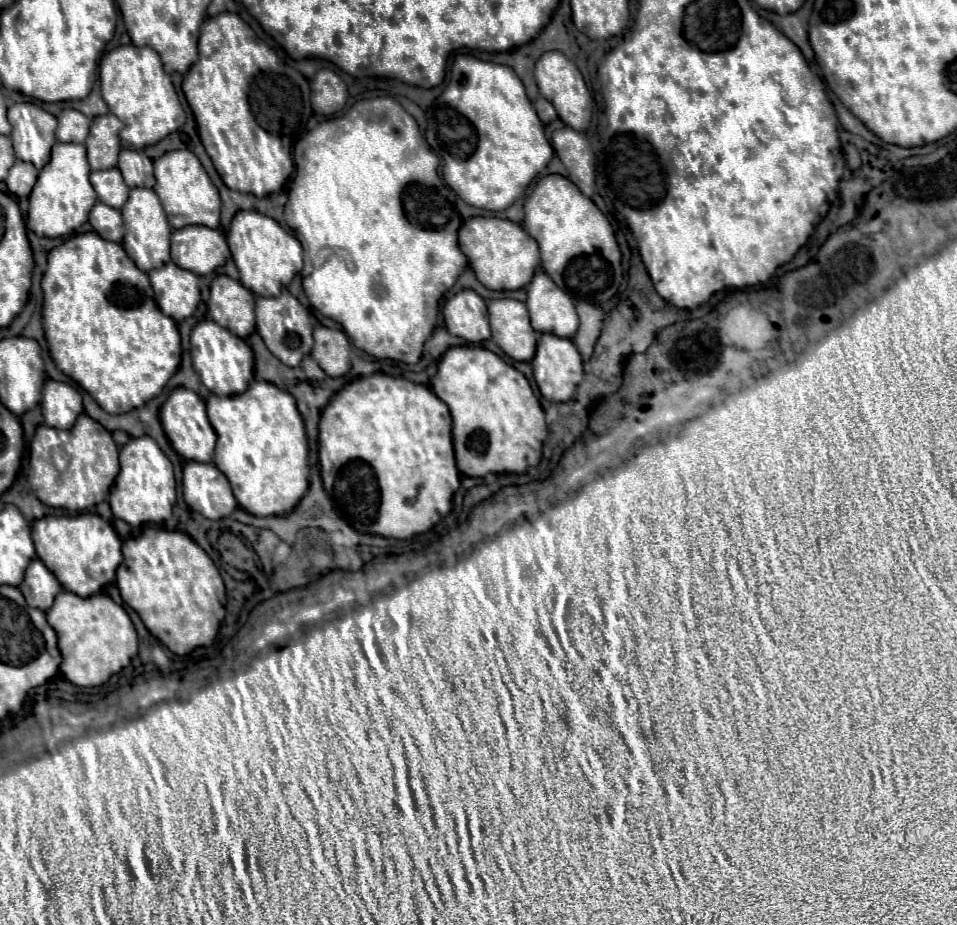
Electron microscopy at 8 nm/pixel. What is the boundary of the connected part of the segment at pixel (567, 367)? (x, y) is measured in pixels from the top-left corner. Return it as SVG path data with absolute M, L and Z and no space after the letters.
M540 334L536 356L532 360L534 366L534 378L544 398L554 402L568 402L580 384L584 370L582 370L582 358L576 350L574 342L570 338L556 338L556 334Z

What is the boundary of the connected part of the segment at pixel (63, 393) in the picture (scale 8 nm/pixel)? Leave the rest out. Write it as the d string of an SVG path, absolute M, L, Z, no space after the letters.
M46 380L44 390L42 390L42 416L46 426L60 428L60 430L70 430L82 414L82 396L64 382L56 380Z

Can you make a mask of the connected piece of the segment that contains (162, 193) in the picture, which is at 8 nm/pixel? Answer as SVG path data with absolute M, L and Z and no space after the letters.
M172 150L154 160L154 192L162 200L168 222L172 228L184 228L190 224L202 224L208 228L220 226L220 196L200 160L190 150Z

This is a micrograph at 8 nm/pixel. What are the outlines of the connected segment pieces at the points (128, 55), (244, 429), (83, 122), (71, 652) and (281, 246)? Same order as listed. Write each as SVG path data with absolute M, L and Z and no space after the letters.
M118 46L104 54L100 62L100 84L104 102L124 124L120 138L138 150L160 142L186 120L176 88L170 76L162 70L160 56L150 46Z
M254 380L244 394L210 394L206 410L218 436L214 464L228 478L240 508L256 516L288 514L308 490L308 442L294 398L270 382Z
M66 108L58 114L58 128L56 128L56 140L58 142L78 142L82 144L88 136L90 120L82 112L74 108Z
M64 590L56 596L56 602L46 616L48 624L58 634L58 648L62 654L60 672L76 686L100 686L112 674L128 666L138 652L138 638L130 616L108 594L80 598Z
M238 210L226 230L226 240L240 272L240 282L258 296L276 296L302 270L302 244L288 234L274 218L256 210Z

